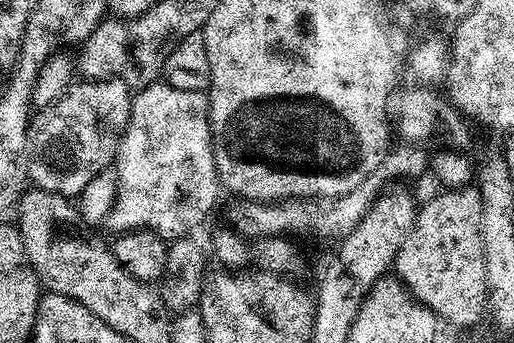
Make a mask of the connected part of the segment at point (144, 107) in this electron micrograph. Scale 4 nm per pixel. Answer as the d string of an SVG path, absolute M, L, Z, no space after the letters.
M155 83L153 85L145 85L133 94L130 103L130 118L126 124L126 130L122 136L122 141L118 145L118 156L116 158L116 168L118 171L118 194L116 195L116 203L112 207L112 211L108 211L104 225L105 228L111 229L111 234L127 233L133 229L151 229L156 235L160 235L163 241L169 243L193 234L194 228L209 215L214 209L214 204L218 201L218 189L220 190L220 182L218 172L216 171L216 163L214 162L214 138L210 135L210 102L206 93L200 91L180 91L180 87L172 87L165 83Z

